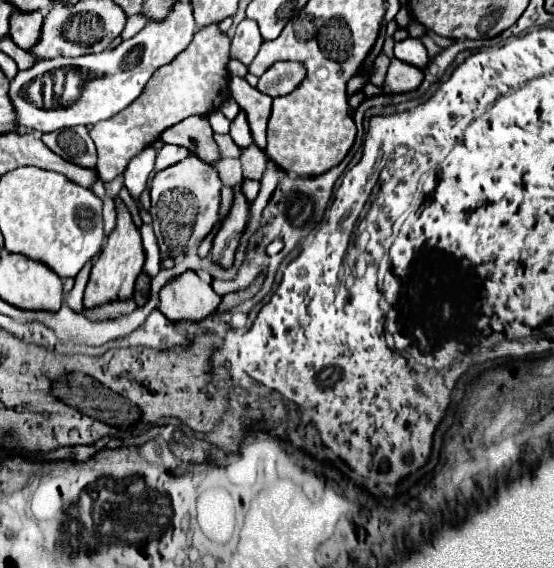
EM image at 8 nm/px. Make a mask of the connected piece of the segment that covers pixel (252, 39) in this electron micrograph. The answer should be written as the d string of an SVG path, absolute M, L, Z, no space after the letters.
M244 19L236 27L236 35L230 41L230 59L238 59L244 65L250 65L260 45L262 45L262 37L260 37L258 25L254 25L250 19Z

